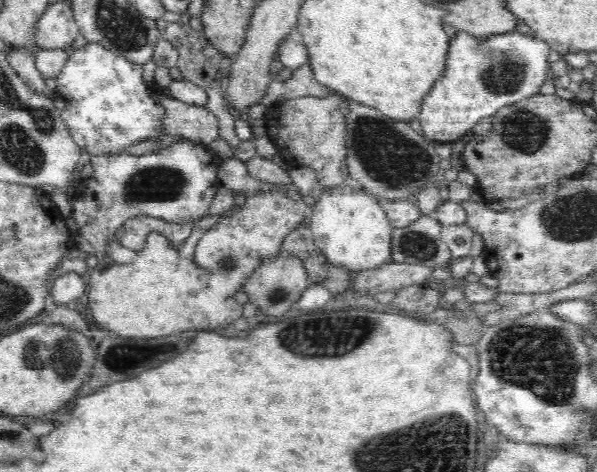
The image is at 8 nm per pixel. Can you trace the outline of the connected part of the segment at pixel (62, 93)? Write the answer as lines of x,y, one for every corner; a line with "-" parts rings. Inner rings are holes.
90,42
69,56
56,77
56,95
66,102
62,121
74,142
91,155
119,155
126,146
162,135
161,120
165,110
151,97
150,85
144,83
142,64
132,64
101,44

